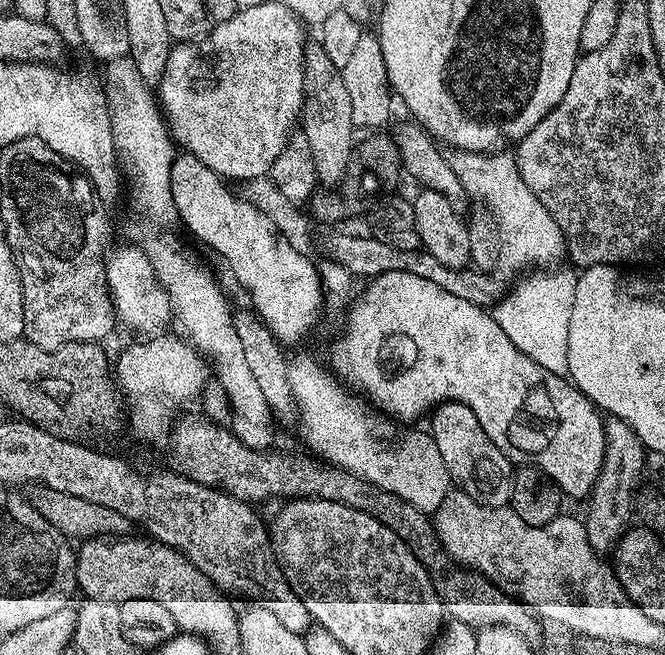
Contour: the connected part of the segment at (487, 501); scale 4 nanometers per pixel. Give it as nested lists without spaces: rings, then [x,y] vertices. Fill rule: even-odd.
[[[448,402],[443,405],[440,417],[432,424],[432,440],[436,443],[436,448],[440,451],[443,467],[448,469],[448,473],[454,477],[455,483],[470,498],[474,498],[479,504],[484,504],[487,508],[507,508],[512,503],[512,491],[516,485],[514,479],[514,464],[511,464],[509,453],[501,450],[496,445],[495,440],[482,430],[482,422],[470,410],[470,406]]]

